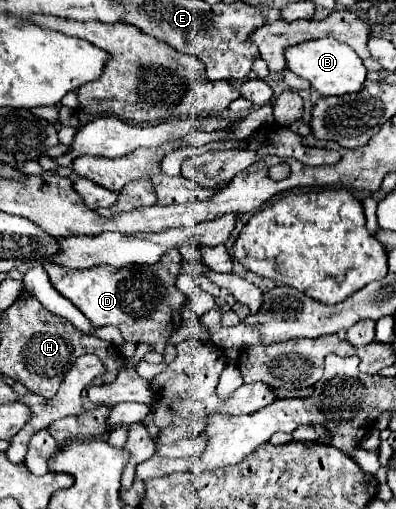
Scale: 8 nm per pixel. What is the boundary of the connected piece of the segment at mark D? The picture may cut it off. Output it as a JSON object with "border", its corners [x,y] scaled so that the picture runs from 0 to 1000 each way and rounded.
{"border":[[[124,519],[114,530],[139,570],[179,589],[235,640],[290,640],[321,672],[371,672],[412,695],[427,660],[462,633],[457,609],[467,601],[467,582],[452,570],[422,574],[396,538],[371,523],[346,519],[331,527],[285,527],[265,519],[215,530],[174,530],[144,519]]]}

